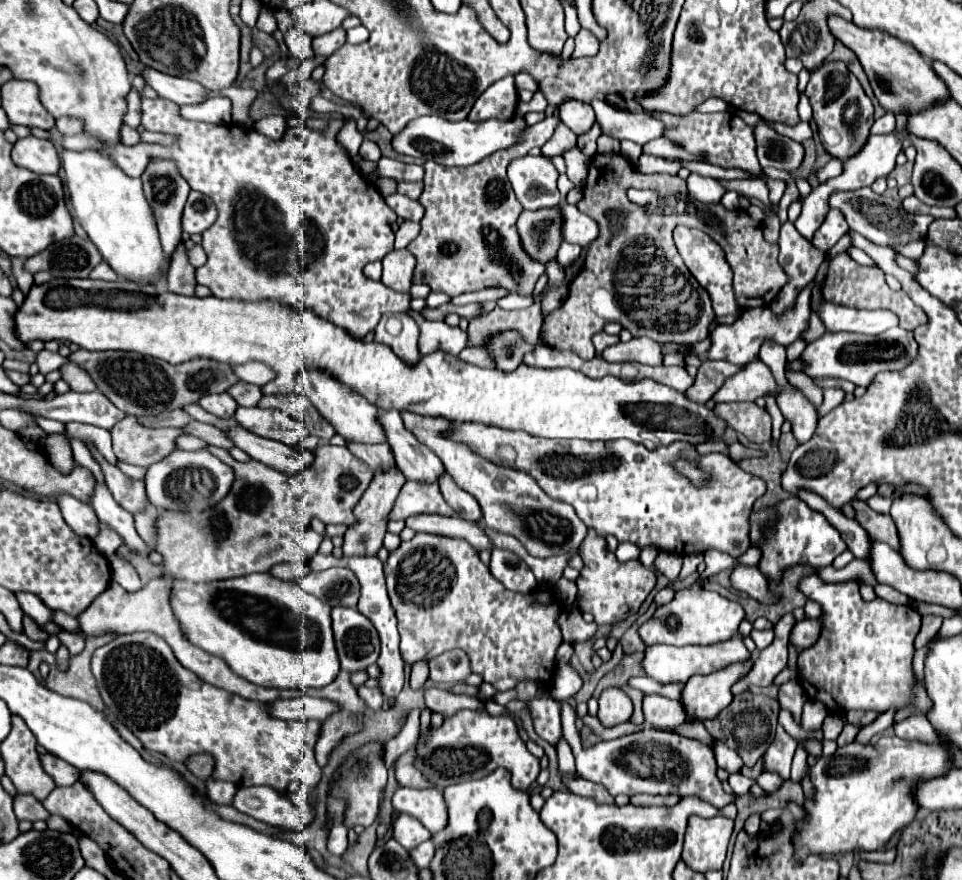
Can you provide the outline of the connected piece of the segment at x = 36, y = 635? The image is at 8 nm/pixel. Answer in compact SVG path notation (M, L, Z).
M25 615L25 619L23 619L23 629L25 629L25 635L33 641L47 641L47 637L49 637L49 633L43 631L29 615Z

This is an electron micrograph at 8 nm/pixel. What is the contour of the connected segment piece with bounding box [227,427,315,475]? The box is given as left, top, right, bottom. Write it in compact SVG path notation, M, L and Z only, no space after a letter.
M237 427L237 429L227 431L227 433L233 439L235 447L243 449L253 459L257 459L257 461L261 461L269 467L275 467L277 471L283 471L285 475L297 475L305 465L311 465L313 459L315 459L313 451L311 453L299 451L299 449L283 445L279 441L259 437L259 435L251 433L243 427Z

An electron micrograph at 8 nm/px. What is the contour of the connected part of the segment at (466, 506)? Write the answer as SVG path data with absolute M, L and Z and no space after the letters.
M449 475L439 479L439 487L441 487L441 493L443 493L445 501L455 509L457 517L461 517L465 521L471 521L471 523L481 523L483 521L481 507L475 501L475 497L469 495L467 491L459 489Z

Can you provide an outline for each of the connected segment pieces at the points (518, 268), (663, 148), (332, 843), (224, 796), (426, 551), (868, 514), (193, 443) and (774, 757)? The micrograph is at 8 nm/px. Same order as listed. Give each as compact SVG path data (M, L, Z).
M545 117L543 121L527 127L523 131L523 139L519 139L519 143L515 143L513 147L499 149L469 167L445 167L435 161L425 163L425 179L423 179L425 189L419 197L419 203L425 207L425 217L421 219L419 237L413 239L407 247L417 259L413 283L427 283L433 291L443 291L449 297L455 297L467 291L481 291L481 289L505 289L521 297L533 295L535 283L539 279L539 271L545 271L545 267L543 263L531 259L531 255L523 249L523 243L515 225L523 207L511 189L505 169L511 159L527 155L533 147L543 147L543 143L553 135L557 123L559 123L559 117Z
M655 139L655 141L649 141L647 145L643 145L643 153L649 153L649 155L657 155L657 157L677 157L677 159L695 159L693 155L687 155L685 151L679 151L679 147L675 147L669 139Z
M335 823L331 833L329 833L329 841L327 841L327 849L333 855L343 855L347 851L347 829L341 823Z
M207 779L207 791L209 791L211 801L221 803L221 805L231 805L231 801L237 793L237 787L233 783L227 783L227 781Z
M417 533L409 541L389 553L385 561L387 589L391 605L397 615L397 629L401 635L401 655L405 663L429 661L445 651L463 649L471 659L473 673L479 673L483 681L491 683L497 691L513 689L523 679L537 679L543 685L549 685L553 675L555 651L561 645L561 631L555 623L561 613L559 603L543 607L535 601L535 593L513 593L507 591L481 563L479 551L459 537Z
M853 499L851 505L855 509L857 523L869 533L871 541L881 541L881 543L891 545L893 549L899 549L899 537L895 531L895 523L889 515L873 511L865 501L859 501L859 499Z
M183 434L176 439L176 448L180 450L196 451L204 449L207 443L193 435Z
M779 725L777 735L765 753L765 769L777 771L787 781L795 749L797 749L797 741Z

